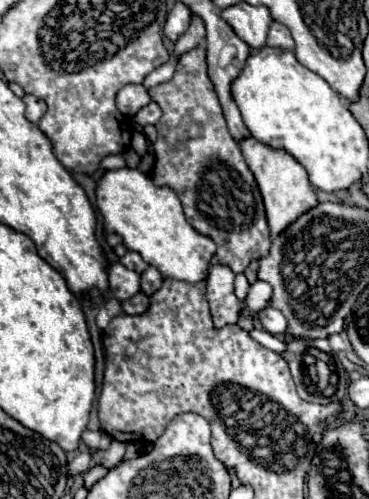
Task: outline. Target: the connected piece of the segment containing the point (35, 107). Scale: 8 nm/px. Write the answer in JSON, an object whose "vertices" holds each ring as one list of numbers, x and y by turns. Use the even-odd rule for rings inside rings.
{"vertices":[[24,95,22,101,26,103,26,119,32,121,32,123,38,123,38,119,46,111,46,103,40,101,40,99,36,99,36,97,32,97,32,95]]}

